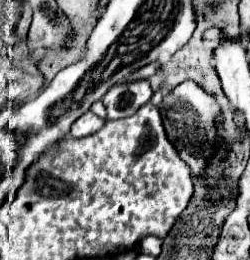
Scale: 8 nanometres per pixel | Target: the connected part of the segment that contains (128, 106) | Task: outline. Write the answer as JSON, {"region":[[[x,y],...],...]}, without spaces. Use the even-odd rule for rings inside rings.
{"region":[[[147,79],[115,85],[103,97],[103,105],[107,107],[107,119],[123,119],[133,115],[141,105],[151,99],[153,91]]]}

